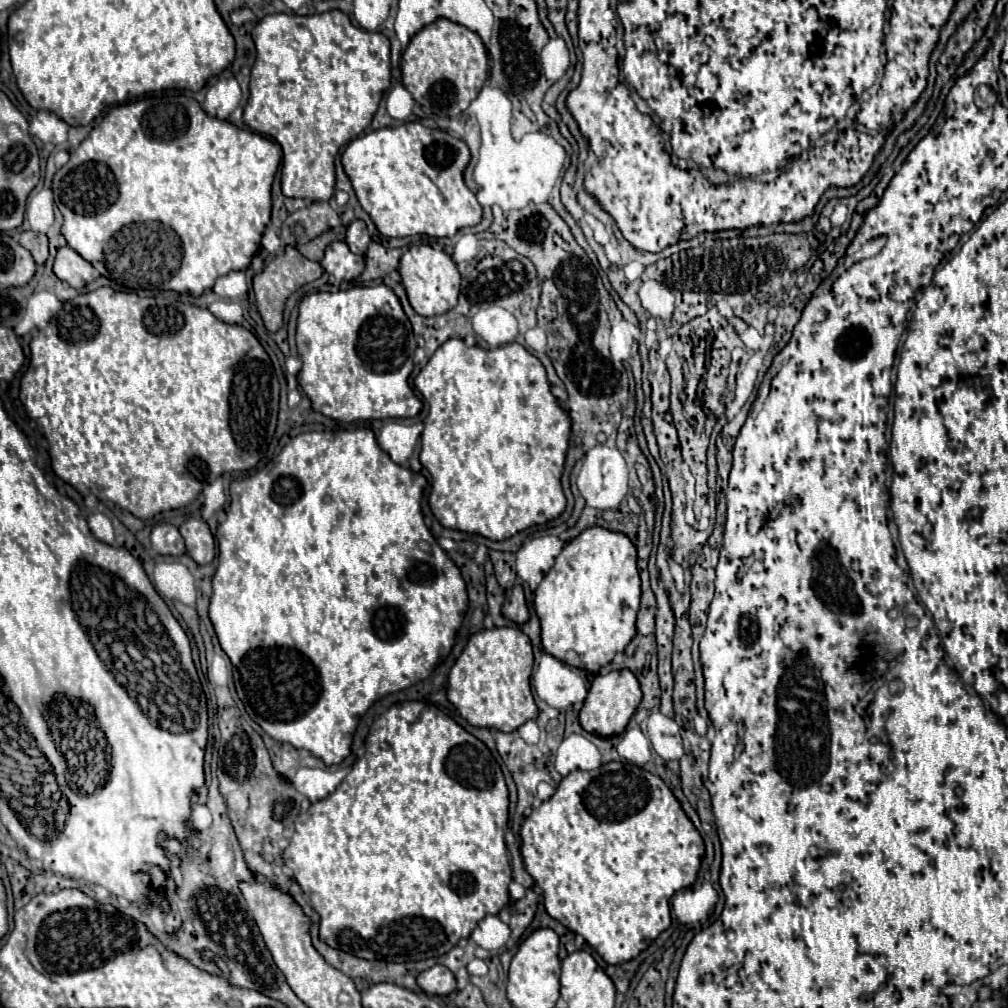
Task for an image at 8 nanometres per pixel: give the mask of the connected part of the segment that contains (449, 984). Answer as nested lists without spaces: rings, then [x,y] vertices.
[[[434,965],[426,971],[422,971],[416,977],[418,987],[426,993],[426,995],[448,995],[456,989],[456,977],[452,975],[450,969],[446,969],[444,965]]]

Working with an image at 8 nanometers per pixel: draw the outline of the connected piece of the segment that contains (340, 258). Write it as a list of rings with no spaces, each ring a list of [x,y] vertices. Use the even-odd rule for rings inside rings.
[[[336,241],[328,245],[322,267],[338,281],[352,281],[364,271],[364,257],[352,253],[344,241]]]

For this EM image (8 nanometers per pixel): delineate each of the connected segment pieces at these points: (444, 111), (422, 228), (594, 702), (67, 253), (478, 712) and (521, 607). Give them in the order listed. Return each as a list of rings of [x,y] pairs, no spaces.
[[[444,17],[420,29],[402,53],[402,85],[432,117],[458,117],[480,93],[488,75],[488,53],[478,33]]]
[[[406,121],[398,127],[384,127],[384,129],[376,129],[368,135],[360,135],[356,137],[354,141],[348,143],[344,155],[342,155],[342,165],[344,165],[344,171],[346,175],[350,177],[350,183],[356,191],[356,197],[362,205],[362,209],[372,217],[372,221],[376,223],[378,231],[384,235],[384,237],[410,237],[410,235],[430,235],[430,237],[454,237],[460,229],[464,227],[472,227],[472,225],[478,225],[482,221],[482,205],[478,203],[476,199],[476,193],[472,193],[468,189],[468,185],[464,183],[464,169],[470,161],[470,151],[468,151],[468,145],[466,145],[460,139],[454,139],[450,133],[438,133],[436,129],[430,129],[430,127],[424,127],[420,121]]]
[[[630,669],[610,671],[608,675],[598,675],[588,689],[584,707],[580,709],[580,725],[584,727],[584,731],[598,735],[598,737],[620,735],[620,733],[624,733],[624,729],[626,729],[630,717],[634,715],[636,707],[640,705],[640,701],[642,701],[640,683]]]
[[[62,247],[58,251],[54,261],[54,273],[58,279],[70,283],[76,289],[92,283],[98,277],[98,271],[86,259],[82,259],[72,247]]]
[[[494,627],[490,631],[482,631],[474,635],[464,653],[458,657],[456,665],[450,669],[448,677],[448,699],[460,711],[460,715],[474,727],[488,727],[498,731],[516,731],[530,719],[538,717],[538,707],[532,697],[530,689],[530,675],[532,675],[532,645],[528,635],[524,635],[516,627]]]
[[[516,585],[506,601],[504,601],[504,607],[502,607],[502,615],[508,619],[508,621],[514,621],[514,623],[526,623],[530,619],[528,615],[528,607],[526,607],[526,599],[524,599],[524,591],[520,585]]]

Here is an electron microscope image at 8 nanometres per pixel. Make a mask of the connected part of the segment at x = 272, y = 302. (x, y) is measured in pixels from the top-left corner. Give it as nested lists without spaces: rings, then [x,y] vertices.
[[[286,247],[282,255],[278,255],[272,263],[266,265],[266,269],[262,273],[258,273],[254,277],[254,293],[256,293],[256,305],[258,305],[258,313],[266,325],[268,331],[278,331],[282,327],[282,311],[284,311],[284,303],[286,299],[302,285],[318,279],[322,275],[322,267],[316,261],[306,259],[304,255],[300,255],[300,251],[296,247]]]

